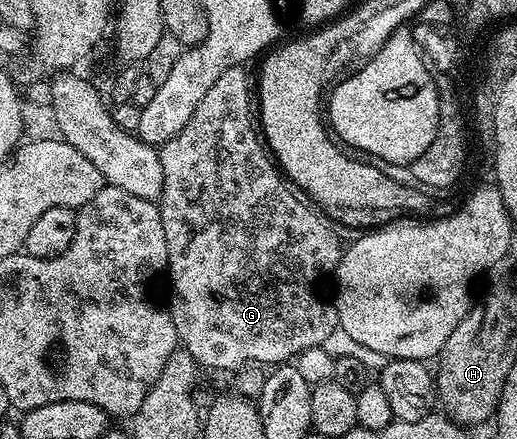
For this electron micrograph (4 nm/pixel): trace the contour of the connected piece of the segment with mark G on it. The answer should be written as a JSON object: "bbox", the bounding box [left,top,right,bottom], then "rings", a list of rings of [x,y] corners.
{"bbox":[157,66,344,371],"rings":[[[245,66],[233,67],[232,69],[224,69],[224,73],[217,81],[212,84],[212,89],[208,89],[208,93],[204,93],[204,97],[200,97],[200,105],[196,105],[196,111],[192,113],[192,117],[188,117],[188,123],[184,125],[184,129],[180,129],[180,133],[176,133],[176,137],[172,137],[167,143],[161,144],[158,156],[160,157],[160,169],[164,169],[164,189],[162,190],[161,199],[157,200],[158,212],[160,213],[160,221],[164,225],[164,241],[168,245],[168,276],[170,275],[170,304],[168,310],[172,317],[172,325],[176,325],[176,333],[178,334],[178,342],[183,350],[189,352],[191,357],[198,363],[199,368],[206,369],[211,367],[214,371],[234,371],[245,368],[247,365],[262,365],[258,363],[270,363],[269,365],[282,365],[287,361],[293,360],[304,349],[312,349],[313,347],[322,346],[322,342],[332,334],[332,329],[336,329],[338,325],[338,308],[333,302],[326,300],[326,278],[333,276],[338,269],[338,262],[342,260],[342,252],[344,243],[338,238],[333,226],[325,218],[321,219],[315,208],[287,180],[284,178],[279,166],[274,162],[263,136],[260,134],[259,128],[256,126],[256,111],[252,106],[252,79],[246,76],[247,68]]]}

